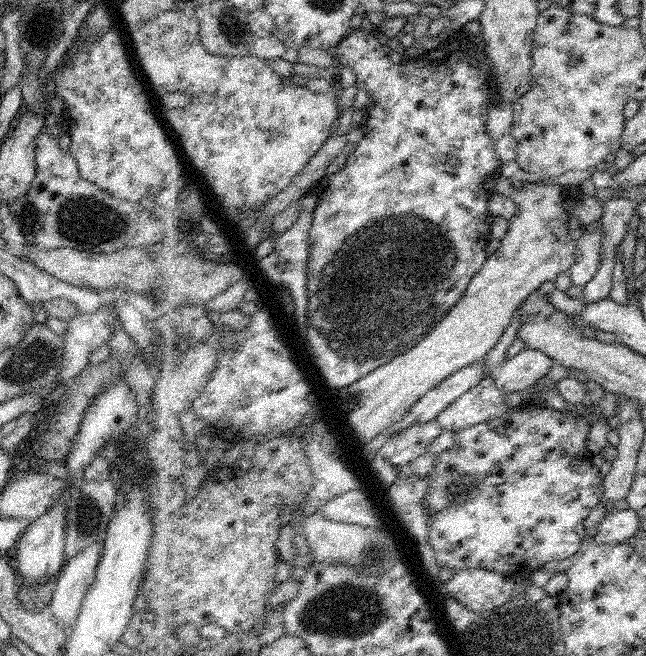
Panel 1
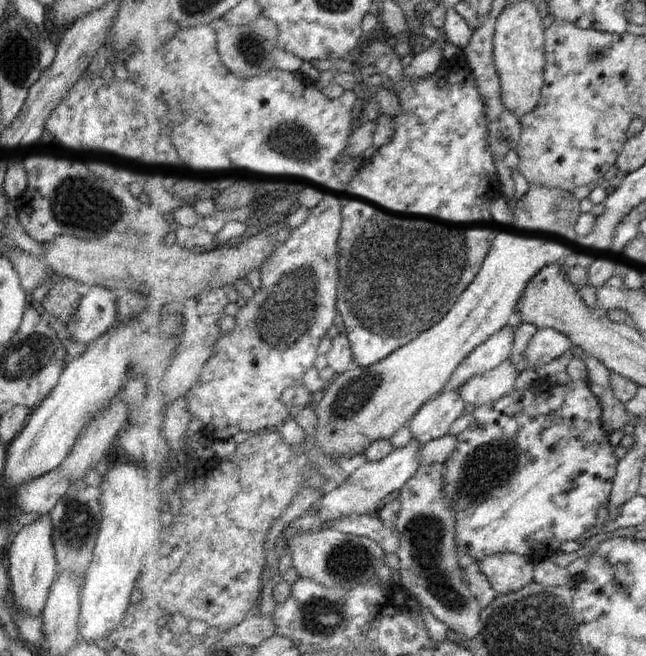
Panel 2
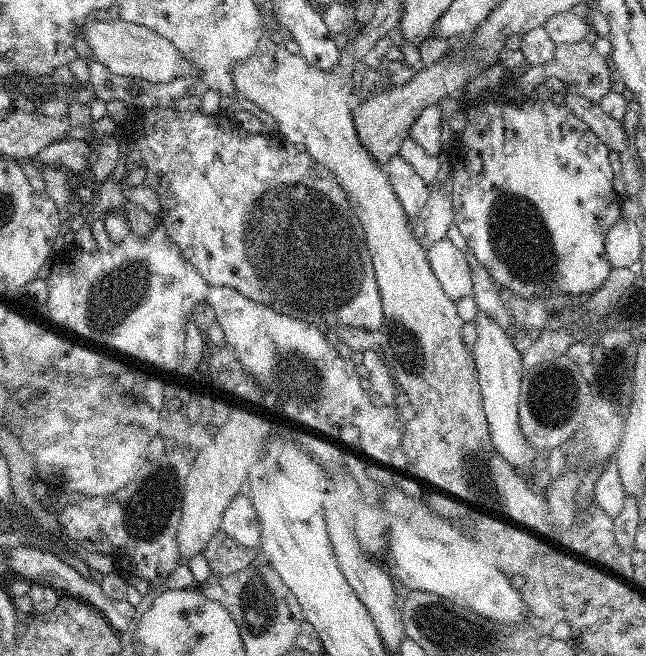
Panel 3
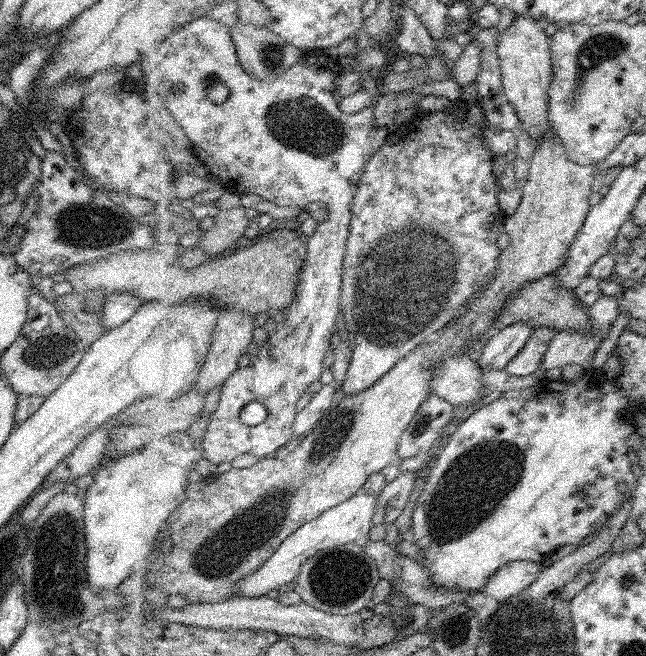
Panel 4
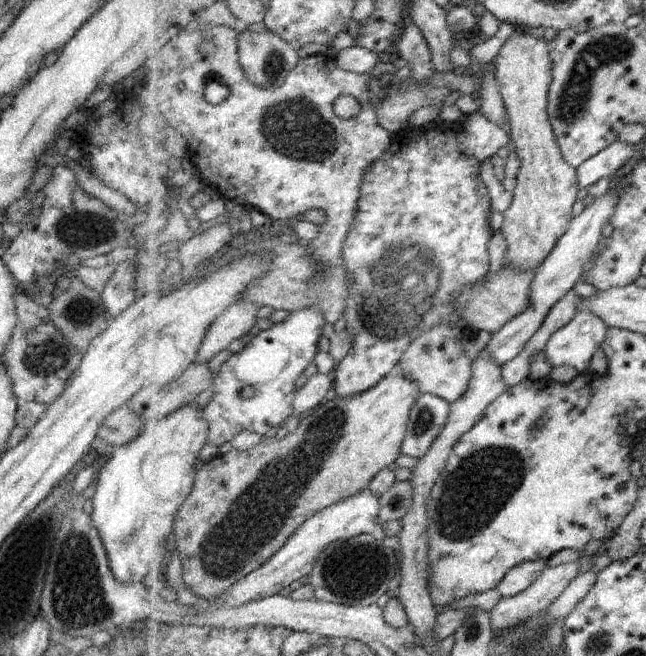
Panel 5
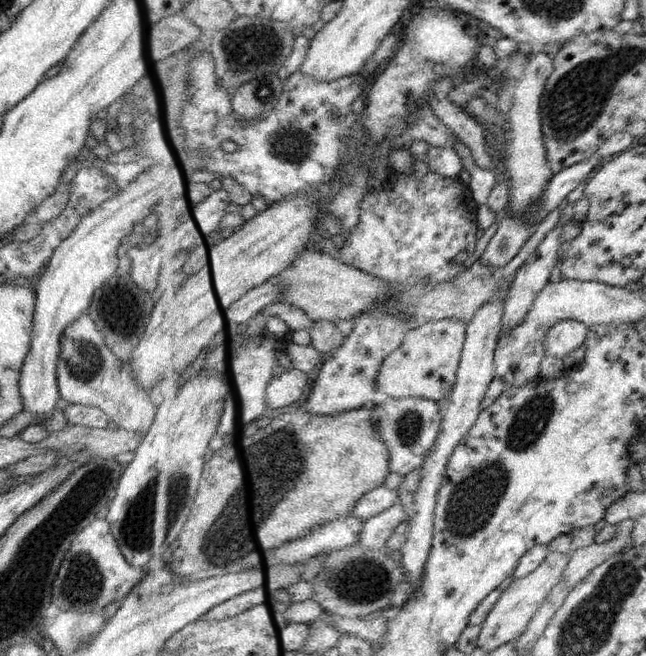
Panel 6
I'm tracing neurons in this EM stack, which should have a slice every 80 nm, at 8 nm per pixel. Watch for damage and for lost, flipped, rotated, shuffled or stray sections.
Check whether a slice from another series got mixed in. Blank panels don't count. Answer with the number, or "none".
none

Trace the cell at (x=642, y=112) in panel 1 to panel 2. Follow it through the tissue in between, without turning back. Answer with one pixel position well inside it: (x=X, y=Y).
(x=638, y=152)

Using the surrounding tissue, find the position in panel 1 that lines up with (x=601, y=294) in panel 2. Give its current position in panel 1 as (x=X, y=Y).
(x=594, y=314)

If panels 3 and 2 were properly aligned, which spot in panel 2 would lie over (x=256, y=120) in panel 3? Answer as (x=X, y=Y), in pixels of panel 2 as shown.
(x=501, y=211)

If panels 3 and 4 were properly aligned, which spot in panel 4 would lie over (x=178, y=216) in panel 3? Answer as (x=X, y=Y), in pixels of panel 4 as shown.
(x=390, y=152)

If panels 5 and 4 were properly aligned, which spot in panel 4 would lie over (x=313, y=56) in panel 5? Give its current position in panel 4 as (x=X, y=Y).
(x=316, y=57)

